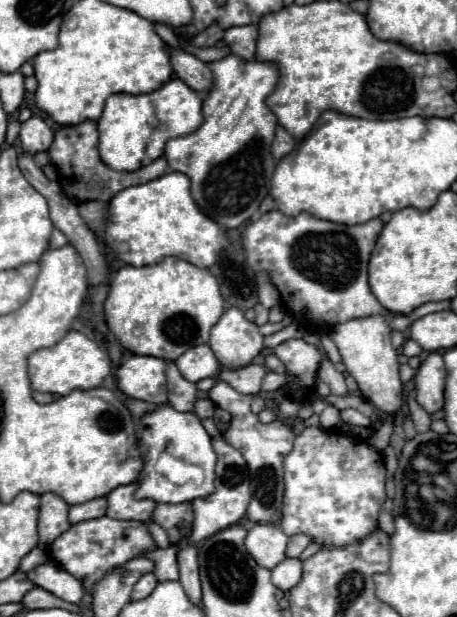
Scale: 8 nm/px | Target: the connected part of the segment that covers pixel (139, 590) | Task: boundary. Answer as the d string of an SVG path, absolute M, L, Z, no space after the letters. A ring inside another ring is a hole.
M146 573L138 579L138 583L134 585L134 591L132 591L132 599L134 601L140 601L140 599L146 599L154 589L156 589L158 581L154 577L154 573Z

